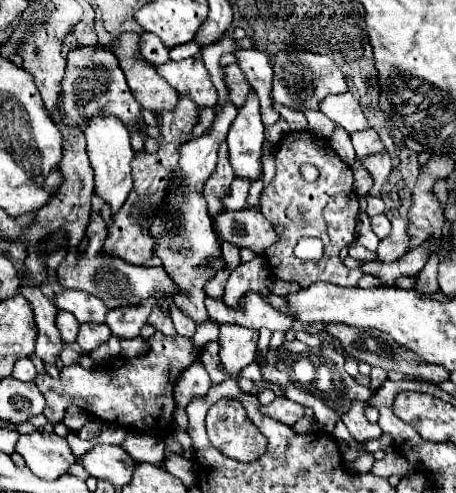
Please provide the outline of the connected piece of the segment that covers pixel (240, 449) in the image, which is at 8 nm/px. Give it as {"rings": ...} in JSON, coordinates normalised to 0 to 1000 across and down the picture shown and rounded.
{"rings":[[[485,811],[458,832],[454,880],[480,917],[524,937],[559,933],[586,905],[577,880],[546,856],[520,811]]]}

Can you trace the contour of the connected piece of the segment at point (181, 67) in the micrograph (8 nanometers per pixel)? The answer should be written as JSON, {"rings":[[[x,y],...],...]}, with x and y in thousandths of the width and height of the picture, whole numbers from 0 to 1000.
{"rings":[[[436,114],[406,118],[393,126],[362,126],[344,134],[353,158],[362,158],[393,191],[414,195],[432,219],[471,219],[476,211],[476,183],[463,166],[454,138],[445,134]]]}

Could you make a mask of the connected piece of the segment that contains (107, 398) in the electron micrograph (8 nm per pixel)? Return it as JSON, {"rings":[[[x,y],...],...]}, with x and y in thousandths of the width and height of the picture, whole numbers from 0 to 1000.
{"rings":[[[340,673],[327,694],[327,714],[300,726],[252,726],[239,738],[226,738],[221,751],[213,746],[182,746],[173,734],[156,742],[138,742],[129,755],[129,771],[112,767],[107,759],[81,759],[77,779],[99,803],[99,848],[112,860],[136,856],[147,828],[156,819],[173,824],[173,807],[182,832],[221,848],[226,856],[252,856],[279,872],[327,876],[327,880],[357,880],[366,864],[379,860],[384,836],[384,807],[379,787],[393,763],[432,734],[428,702],[419,686],[401,682],[357,682]]]}

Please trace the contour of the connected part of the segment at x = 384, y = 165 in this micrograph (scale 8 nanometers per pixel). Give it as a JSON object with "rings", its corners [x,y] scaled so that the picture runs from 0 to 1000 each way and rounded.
{"rings":[[[840,304],[836,312],[814,312],[805,325],[800,320],[783,320],[800,341],[805,349],[818,357],[822,373],[814,381],[814,398],[831,398],[831,385],[840,377],[840,369],[853,361],[857,353],[857,325],[853,325],[853,312]]]}

